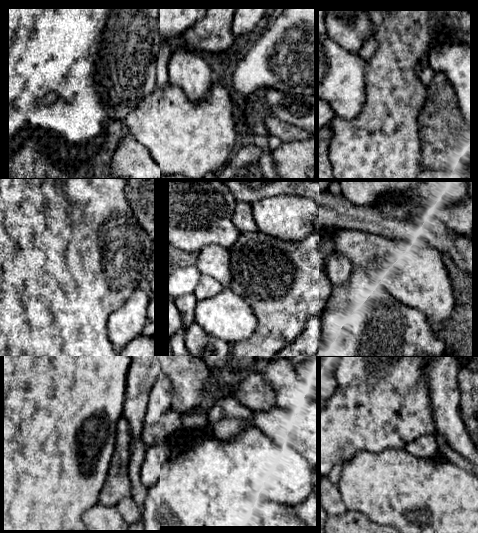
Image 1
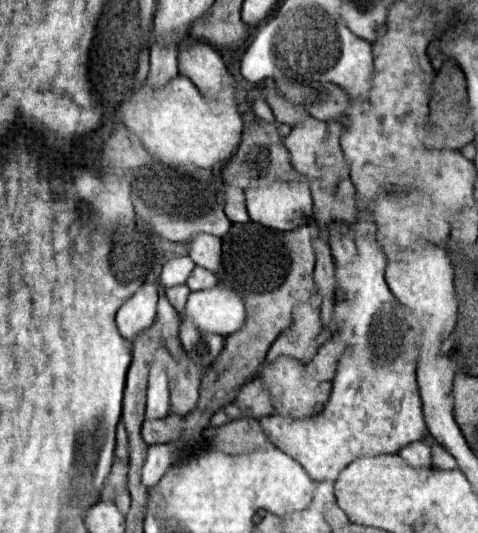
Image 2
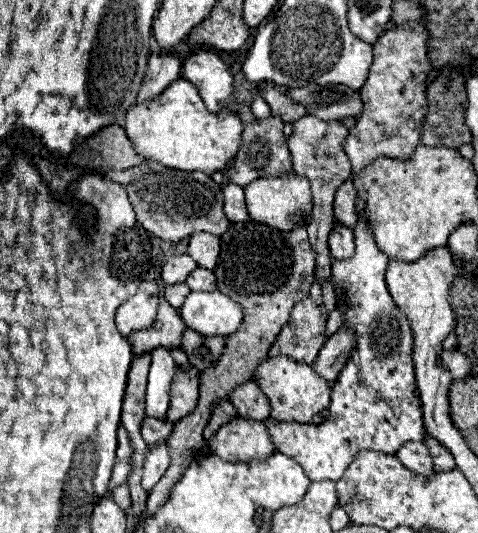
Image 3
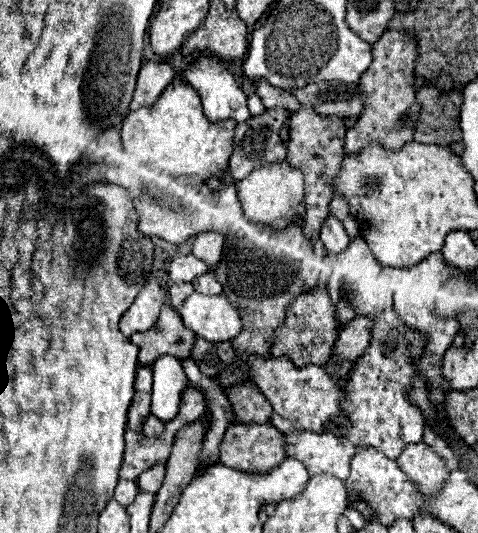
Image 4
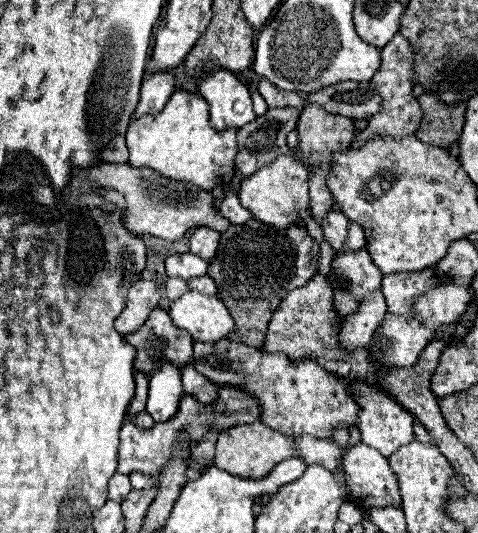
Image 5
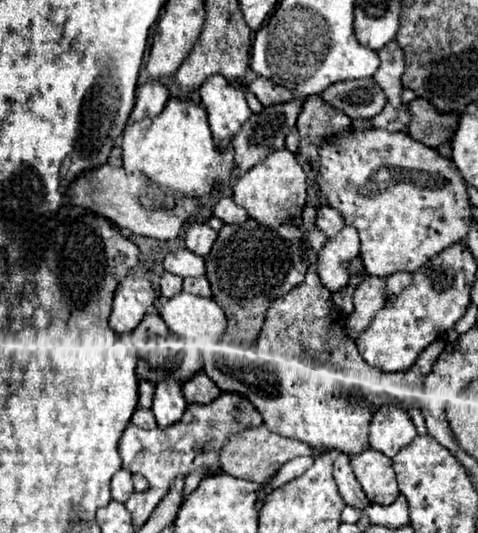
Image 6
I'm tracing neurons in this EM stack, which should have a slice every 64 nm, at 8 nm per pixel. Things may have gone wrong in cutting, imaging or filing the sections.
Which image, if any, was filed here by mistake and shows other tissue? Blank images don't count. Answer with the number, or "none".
none

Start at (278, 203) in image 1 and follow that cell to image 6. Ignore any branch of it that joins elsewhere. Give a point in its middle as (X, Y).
(273, 192)

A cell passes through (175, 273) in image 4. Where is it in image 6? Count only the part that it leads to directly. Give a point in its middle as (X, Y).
(182, 263)

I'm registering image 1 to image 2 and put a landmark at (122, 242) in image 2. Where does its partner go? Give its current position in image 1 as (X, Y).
(114, 247)

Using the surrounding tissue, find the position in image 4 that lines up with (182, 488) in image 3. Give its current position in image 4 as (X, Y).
(187, 490)

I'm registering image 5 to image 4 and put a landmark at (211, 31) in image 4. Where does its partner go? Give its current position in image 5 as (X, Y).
(216, 33)

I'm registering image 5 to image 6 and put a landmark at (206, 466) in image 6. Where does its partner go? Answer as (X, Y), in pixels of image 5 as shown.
(201, 465)

